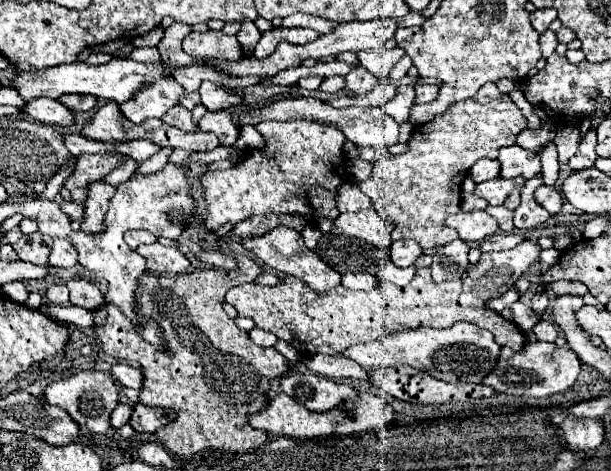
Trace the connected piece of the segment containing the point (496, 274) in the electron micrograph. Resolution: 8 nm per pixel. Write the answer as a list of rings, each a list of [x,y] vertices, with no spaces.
[[[524,240],[512,250],[506,252],[488,252],[482,254],[476,266],[470,266],[466,270],[466,276],[462,278],[462,294],[460,294],[460,306],[470,306],[470,308],[480,308],[486,304],[486,300],[492,300],[504,292],[508,292],[526,270],[528,266],[538,258],[540,248],[534,240]]]

